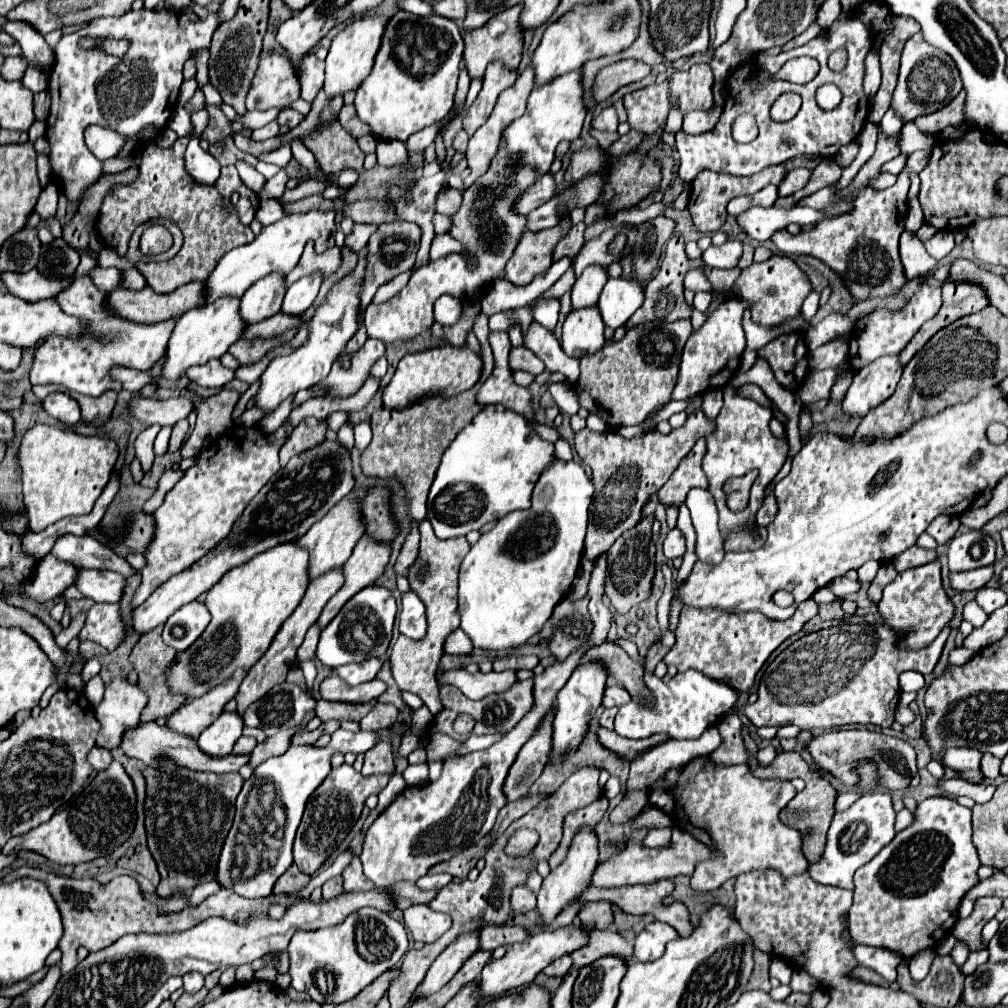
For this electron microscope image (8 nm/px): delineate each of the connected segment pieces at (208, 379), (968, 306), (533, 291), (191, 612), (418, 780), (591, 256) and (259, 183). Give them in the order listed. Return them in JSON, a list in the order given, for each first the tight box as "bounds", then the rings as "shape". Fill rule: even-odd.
[{"bounds":[187,360,235,388],"shape":[[[211,360],[205,366],[191,366],[187,370],[187,378],[205,388],[221,388],[235,378],[235,370],[225,368],[219,360]]]},{"bounds":[899,282,987,366],"shape":[[[945,282],[943,284],[943,306],[941,312],[937,312],[937,316],[933,316],[933,320],[929,320],[921,332],[917,332],[917,336],[913,336],[913,340],[905,346],[905,350],[899,354],[899,362],[901,366],[905,366],[915,352],[941,328],[945,328],[947,324],[955,322],[957,318],[963,318],[967,314],[979,312],[987,306],[987,298],[983,294],[983,290],[979,286],[973,284],[955,284],[955,282]]]},{"bounds":[481,256,571,316],"shape":[[[569,256],[555,260],[543,274],[537,274],[531,280],[531,284],[527,284],[527,286],[517,286],[517,284],[511,284],[507,280],[497,280],[497,284],[491,284],[489,292],[483,296],[481,310],[487,316],[493,316],[493,314],[503,312],[503,310],[521,308],[521,306],[533,302],[535,298],[539,298],[545,290],[549,290],[569,266],[571,266]]]},{"bounds":[163,600,211,652],"shape":[[[193,600],[189,604],[181,606],[173,616],[167,618],[165,628],[163,628],[163,640],[165,640],[165,644],[175,648],[177,652],[183,652],[185,648],[189,648],[203,634],[203,630],[207,628],[209,622],[211,622],[211,614],[209,614],[207,606]],[[173,626],[183,626],[185,636],[175,638],[173,632],[171,632]]]},{"bounds":[403,764,429,786],"shape":[[[417,764],[417,766],[409,766],[403,772],[403,778],[409,786],[413,784],[423,784],[425,780],[429,780],[429,766],[427,764]]]},{"bounds":[573,228,619,276],"shape":[[[611,228],[611,230],[605,230],[599,238],[593,238],[589,240],[581,252],[573,258],[573,266],[575,266],[575,274],[581,276],[585,268],[589,266],[607,266],[611,262],[615,262],[617,258],[609,254],[609,242],[615,238],[619,228]]]},{"bounds":[236,161,265,194],"shape":[[[238,161],[236,163],[236,168],[239,171],[239,176],[247,188],[251,188],[253,192],[261,194],[263,192],[263,186],[265,186],[265,176],[257,172],[257,168],[253,168],[251,164],[247,164],[244,161]]]}]

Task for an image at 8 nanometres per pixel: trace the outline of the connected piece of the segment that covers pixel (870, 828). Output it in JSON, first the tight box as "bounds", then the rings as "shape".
{"bounds":[809,790,895,890],"shape":[[[877,790],[863,794],[851,808],[837,812],[827,832],[827,844],[821,860],[809,866],[809,874],[819,884],[833,884],[839,888],[853,890],[853,874],[857,868],[865,866],[881,848],[885,848],[895,836],[895,808],[891,804],[891,794]]]}

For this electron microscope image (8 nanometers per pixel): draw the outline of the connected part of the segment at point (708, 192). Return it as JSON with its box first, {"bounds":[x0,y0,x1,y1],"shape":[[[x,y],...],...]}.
{"bounds":[689,166,787,232],"shape":[[[769,166],[753,176],[727,176],[725,172],[699,172],[699,176],[695,176],[695,180],[691,182],[691,194],[689,194],[689,212],[693,216],[695,226],[701,232],[717,232],[723,226],[723,216],[727,214],[727,202],[735,196],[741,194],[753,194],[761,188],[765,188],[767,184],[779,184],[783,174],[785,174],[787,166]]]}

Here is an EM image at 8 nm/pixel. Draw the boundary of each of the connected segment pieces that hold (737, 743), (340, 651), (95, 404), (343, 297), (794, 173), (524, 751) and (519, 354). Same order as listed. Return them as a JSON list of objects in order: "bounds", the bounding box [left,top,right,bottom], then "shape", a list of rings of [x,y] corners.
[{"bounds":[711,714,745,764],"shape":[[[727,714],[725,720],[717,724],[721,734],[721,744],[717,750],[711,752],[711,758],[717,764],[745,764],[745,748],[741,740],[741,720],[737,714]]]},{"bounds":[317,584,397,668],"shape":[[[375,584],[369,588],[363,588],[351,600],[347,600],[341,612],[321,632],[319,646],[317,646],[317,658],[329,668],[351,664],[351,662],[361,662],[371,656],[383,658],[391,642],[395,612],[397,612],[395,598],[387,588],[375,586]]]},{"bounds":[67,392,115,420],"shape":[[[67,392],[69,396],[73,396],[79,406],[81,406],[81,416],[85,420],[99,420],[99,418],[109,418],[111,410],[115,406],[115,392],[103,392],[101,396],[81,396],[79,392]]]},{"bounds":[255,258,365,414],"shape":[[[359,258],[357,268],[343,278],[327,296],[327,300],[317,308],[313,320],[309,322],[309,340],[289,356],[279,356],[269,362],[259,378],[259,390],[255,394],[255,406],[265,414],[271,414],[283,400],[299,390],[307,390],[327,378],[333,360],[345,350],[349,338],[357,332],[357,290],[363,278],[365,258]]]},{"bounds":[779,168,811,196],"shape":[[[795,168],[787,174],[787,178],[779,184],[779,196],[789,196],[801,188],[805,188],[805,184],[809,182],[811,170],[809,168]]]},{"bounds":[505,712,553,802],"shape":[[[553,712],[545,716],[541,728],[533,734],[533,738],[519,750],[509,776],[505,778],[505,798],[507,802],[523,798],[533,782],[541,776],[547,760],[549,760],[549,746],[551,746],[551,720]]]},{"bounds":[509,346,545,374],"shape":[[[525,346],[511,348],[509,366],[511,370],[527,370],[531,374],[541,374],[545,370],[545,364],[541,364],[541,358],[533,356],[533,352],[529,352],[529,348]]]}]

